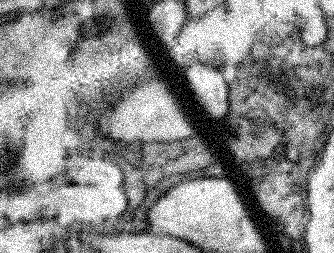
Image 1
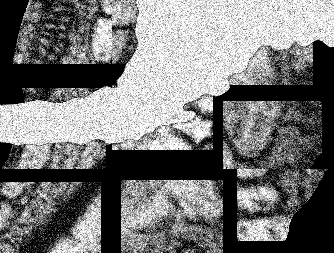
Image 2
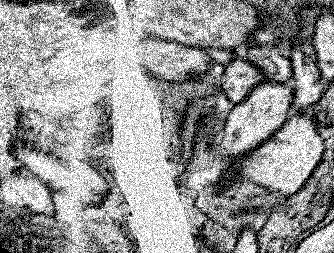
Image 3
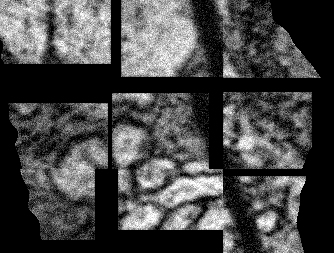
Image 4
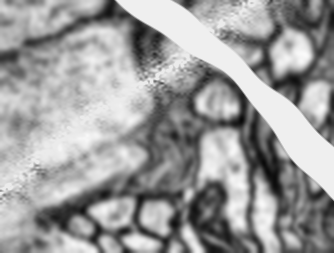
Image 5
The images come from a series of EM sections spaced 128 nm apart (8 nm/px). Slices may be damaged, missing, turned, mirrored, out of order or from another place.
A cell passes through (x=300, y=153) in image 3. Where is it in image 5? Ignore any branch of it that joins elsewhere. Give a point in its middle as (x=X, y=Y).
(x=312, y=111)

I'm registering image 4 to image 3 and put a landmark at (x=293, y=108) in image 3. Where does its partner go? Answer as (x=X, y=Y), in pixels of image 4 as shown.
(x=180, y=187)

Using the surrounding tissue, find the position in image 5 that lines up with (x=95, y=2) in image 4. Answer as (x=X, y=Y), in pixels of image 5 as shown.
(x=35, y=85)

